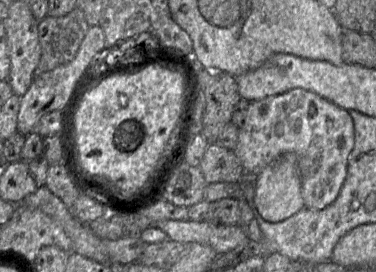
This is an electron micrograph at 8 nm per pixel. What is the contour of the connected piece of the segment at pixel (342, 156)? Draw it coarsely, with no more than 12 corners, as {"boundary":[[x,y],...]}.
{"boundary":[[294,88],[250,101],[234,152],[259,174],[295,153],[305,207],[340,193],[349,111]]}

